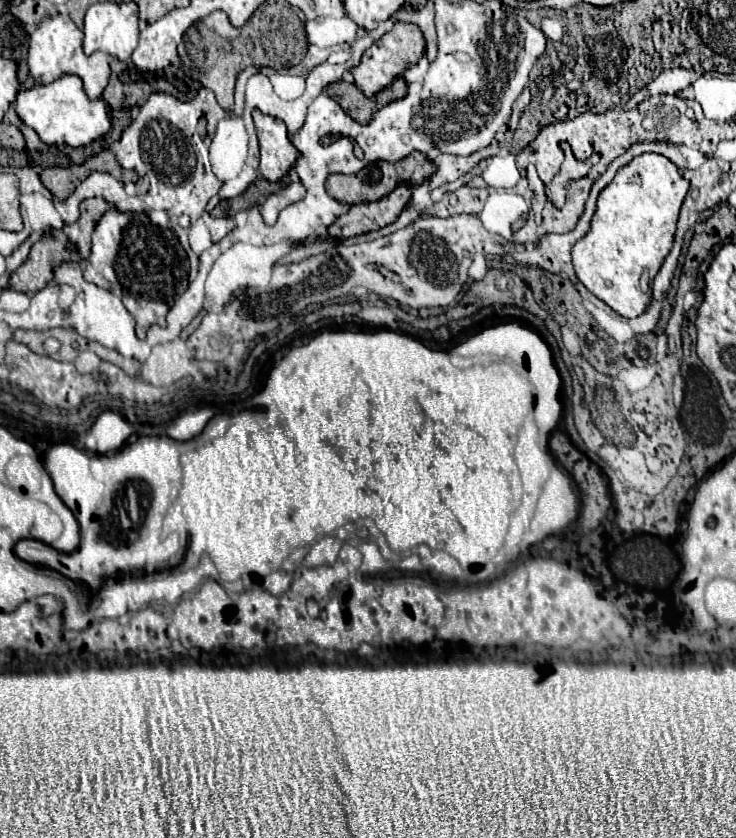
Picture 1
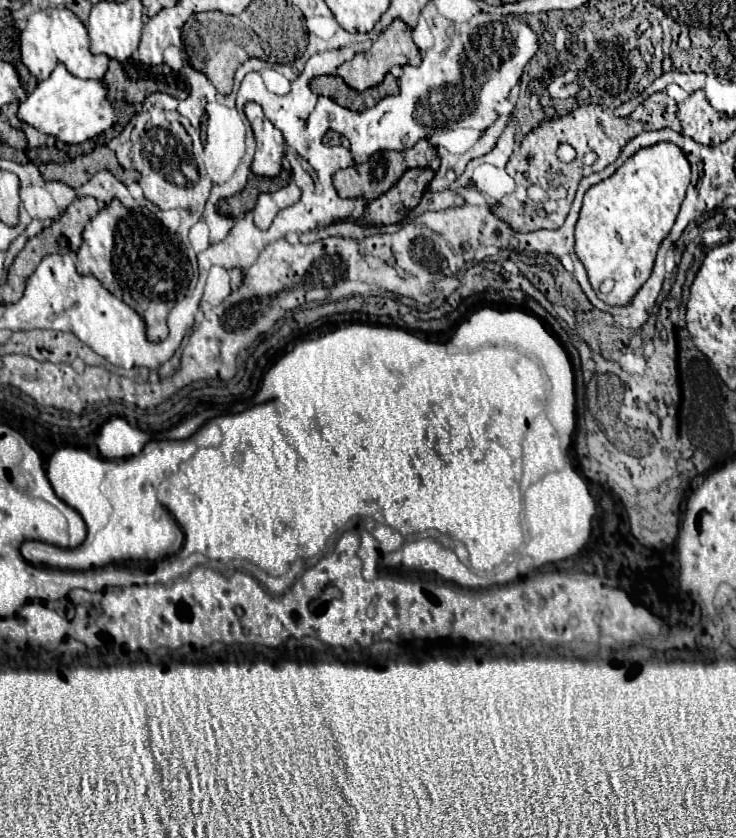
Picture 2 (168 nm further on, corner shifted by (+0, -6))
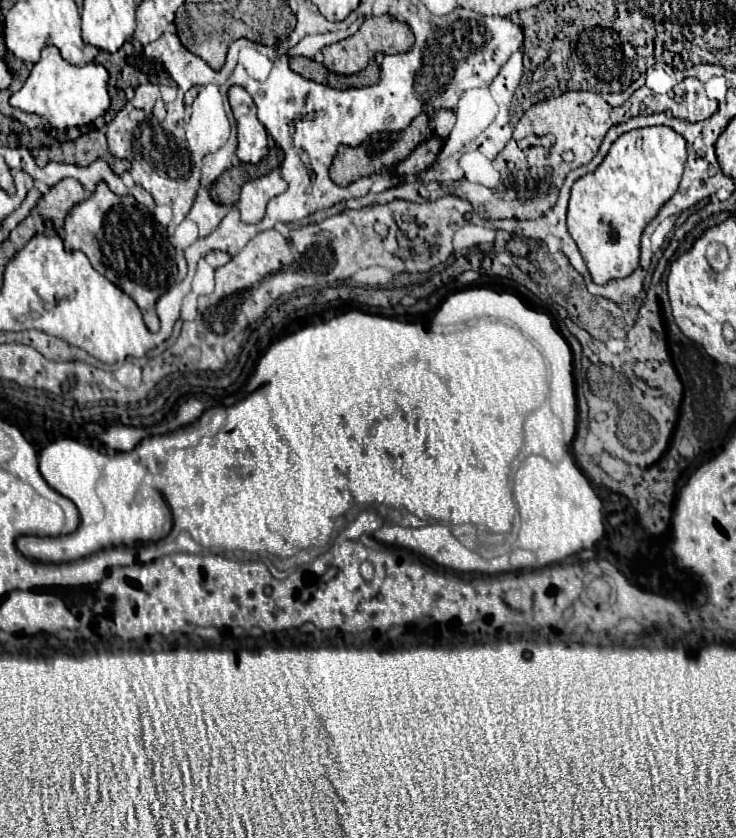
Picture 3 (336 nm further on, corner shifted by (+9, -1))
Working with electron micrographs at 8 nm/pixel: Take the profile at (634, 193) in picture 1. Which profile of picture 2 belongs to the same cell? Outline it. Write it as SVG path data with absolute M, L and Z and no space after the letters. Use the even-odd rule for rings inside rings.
M657 142L637 150L613 176L585 192L575 230L575 252L603 302L627 304L651 276L659 244L679 214L689 180L691 166L683 150L673 142Z

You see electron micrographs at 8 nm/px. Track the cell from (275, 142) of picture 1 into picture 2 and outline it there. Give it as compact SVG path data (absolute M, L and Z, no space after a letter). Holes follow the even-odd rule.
M255 102L245 104L245 116L255 132L255 158L251 170L259 176L277 176L285 150L283 134L265 118L263 108Z

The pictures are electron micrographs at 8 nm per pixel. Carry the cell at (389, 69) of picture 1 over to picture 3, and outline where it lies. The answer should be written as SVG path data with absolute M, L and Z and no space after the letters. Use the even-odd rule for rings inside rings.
M380 15L380 17L368 17L364 21L364 25L348 39L340 41L340 43L334 43L330 47L324 47L322 49L322 55L324 55L324 67L332 73L338 73L338 75L356 75L360 73L362 69L366 69L368 61L382 53L382 55L392 55L392 53L406 53L410 51L410 47L414 45L414 35L412 31L408 29L408 25L396 21L394 17L390 15Z

